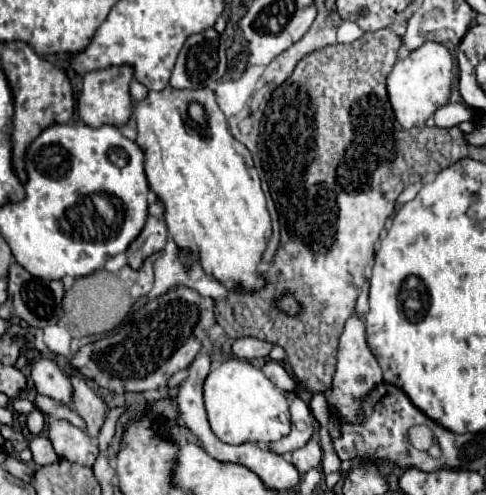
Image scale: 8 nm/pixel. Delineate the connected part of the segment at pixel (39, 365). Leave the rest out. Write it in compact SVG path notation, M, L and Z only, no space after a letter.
M42 356L34 358L32 380L40 394L52 398L54 402L58 402L62 406L68 406L68 398L72 398L70 378L52 360L42 358Z

